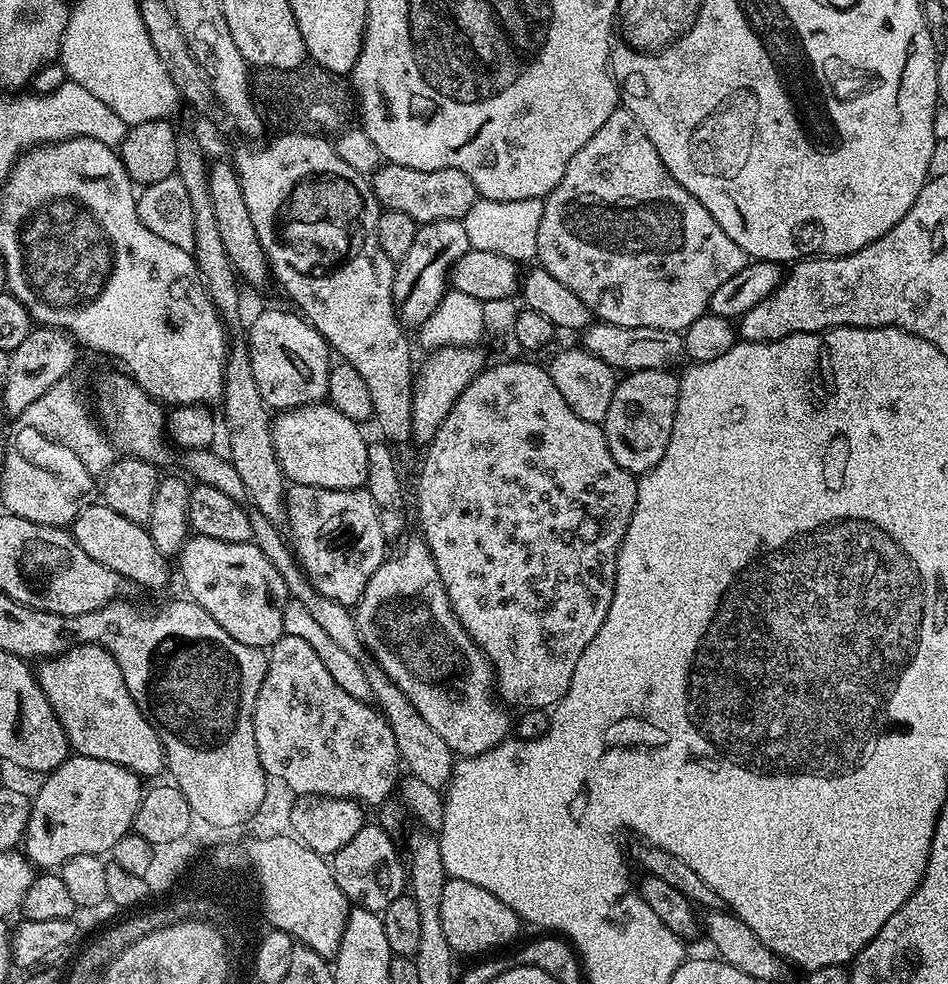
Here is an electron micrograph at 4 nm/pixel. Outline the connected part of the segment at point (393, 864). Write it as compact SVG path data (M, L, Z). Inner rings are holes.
M372 822L365 823L362 830L358 830L358 834L354 834L354 838L350 838L350 842L346 842L346 846L342 846L342 850L338 850L336 855L331 857L332 873L334 874L334 882L338 882L338 890L342 890L342 894L353 905L365 908L371 912L382 914L386 910L386 906L390 906L390 902L394 902L394 898L405 895L406 892L406 860L396 849L396 844L392 841L392 836L384 828Z

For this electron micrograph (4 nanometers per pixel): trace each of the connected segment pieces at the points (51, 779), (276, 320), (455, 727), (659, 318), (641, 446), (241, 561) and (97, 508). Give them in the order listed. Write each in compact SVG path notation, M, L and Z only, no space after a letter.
M69 755L53 772L43 777L44 785L37 790L32 800L32 813L28 829L22 841L22 851L40 870L59 870L70 858L78 854L100 856L111 853L114 842L132 831L132 823L142 795L141 777L131 768L123 768L114 762L102 762L98 758Z
M268 308L258 313L246 337L252 377L254 382L258 382L258 394L262 394L265 405L272 410L319 404L328 394L328 344L314 325L292 312Z
M422 538L416 540L405 539L404 544L400 548L400 552L396 552L385 558L378 566L378 570L374 570L374 574L370 578L370 582L366 582L366 590L362 594L362 598L354 606L354 615L356 625L360 631L360 637L365 648L374 659L378 662L378 666L382 666L384 673L391 678L394 686L398 686L398 690L402 690L402 694L406 694L406 698L410 698L410 702L414 702L414 707L425 718L427 725L439 734L446 741L446 746L450 746L450 750L457 757L477 756L486 750L490 750L494 746L498 746L503 740L509 739L510 736L510 716L508 720L509 709L498 699L498 689L496 687L496 673L492 670L492 664L486 658L486 654L481 648L470 638L470 634L462 626L462 622L454 614L450 598L446 594L446 586L442 582L442 578L438 574L438 566L434 566L434 558L428 549L428 543Z
M623 106L616 107L614 114L610 114L610 118L602 122L598 134L594 134L594 138L590 138L590 142L586 142L586 146L582 146L582 150L578 150L574 158L570 158L566 166L566 174L562 174L562 182L558 182L558 186L554 186L552 193L543 197L543 201L542 222L538 222L538 242L536 243L536 260L539 267L554 274L554 278L558 278L562 286L574 290L574 294L578 294L578 298L586 302L589 313L597 321L605 320L614 326L627 328L653 328L683 333L684 329L690 326L690 322L694 322L699 316L708 312L708 303L710 298L714 298L714 290L718 290L722 282L734 278L734 274L738 274L738 270L742 270L746 263L746 257L738 242L734 242L730 234L726 234L726 230L722 230L718 222L714 222L706 206L702 206L702 202L698 202L698 198L694 198L694 194L687 192L670 174L670 170L666 170L662 158L658 158L658 150L654 150L654 142L646 138L634 114L630 114Z
M666 368L629 372L617 383L602 427L610 454L614 454L614 462L618 462L622 470L643 474L662 462L662 454L666 454L666 446L670 446L679 397L679 375Z
M192 534L180 549L179 560L180 576L184 579L185 590L188 591L185 593L195 604L202 606L202 610L206 610L206 614L210 614L210 618L214 618L214 622L218 622L218 626L222 626L222 630L226 630L226 634L234 638L234 642L267 650L274 642L278 642L280 636L285 635L284 607L290 604L288 587L282 574L278 574L278 570L274 568L274 562L270 562L270 558L266 558L266 554L262 554L256 544L222 542L218 538Z
M92 502L85 506L77 514L76 520L70 526L70 531L78 542L78 546L82 546L82 550L86 550L86 554L90 554L90 558L94 558L94 562L102 562L102 566L117 572L121 581L133 580L134 583L142 584L146 588L160 588L167 582L169 561L158 550L158 546L154 546L154 538L150 538L147 527L143 523L136 523L130 521L129 518L124 518L122 514L112 510L106 503Z

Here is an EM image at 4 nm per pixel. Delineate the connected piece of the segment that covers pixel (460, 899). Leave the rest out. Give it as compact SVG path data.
M448 879L446 887L442 890L442 931L446 933L446 942L450 942L453 953L460 952L484 952L480 954L488 954L493 950L500 950L503 944L508 944L522 929L522 921L520 915L514 910L510 910L510 906L506 906L506 902L502 902L498 898L494 898L494 894L490 894L490 890L482 890L482 886L474 886L474 882L462 882L461 880Z

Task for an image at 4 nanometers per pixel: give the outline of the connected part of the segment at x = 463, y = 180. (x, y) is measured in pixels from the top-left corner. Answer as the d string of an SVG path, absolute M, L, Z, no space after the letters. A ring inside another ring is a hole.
M381 163L370 176L374 194L381 209L398 210L410 214L417 225L438 222L439 220L463 220L465 214L474 206L478 193L474 182L462 174L462 170L410 170L410 166Z

